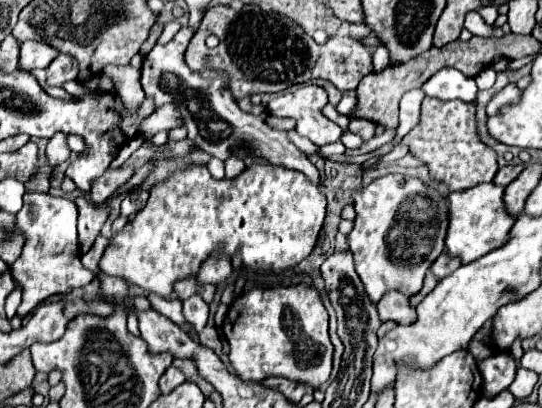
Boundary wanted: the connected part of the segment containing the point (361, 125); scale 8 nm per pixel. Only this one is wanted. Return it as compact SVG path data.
M352 119L348 129L356 135L360 135L364 141L372 139L376 135L376 123L370 123L368 119Z

